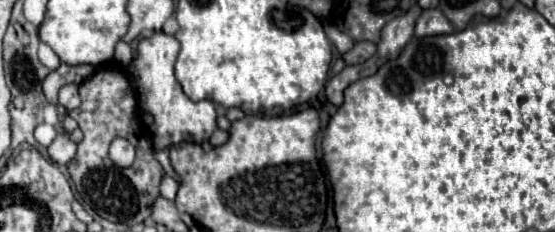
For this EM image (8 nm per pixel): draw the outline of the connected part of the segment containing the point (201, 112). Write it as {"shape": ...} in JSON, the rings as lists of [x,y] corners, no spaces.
{"shape":[[[159,31],[151,35],[151,39],[143,39],[139,43],[137,57],[129,65],[129,75],[135,81],[141,107],[153,115],[157,133],[169,143],[169,147],[179,145],[181,141],[193,141],[195,145],[201,145],[217,129],[217,113],[211,101],[195,103],[183,93],[173,71],[177,55],[179,55],[179,41],[173,35]]]}

